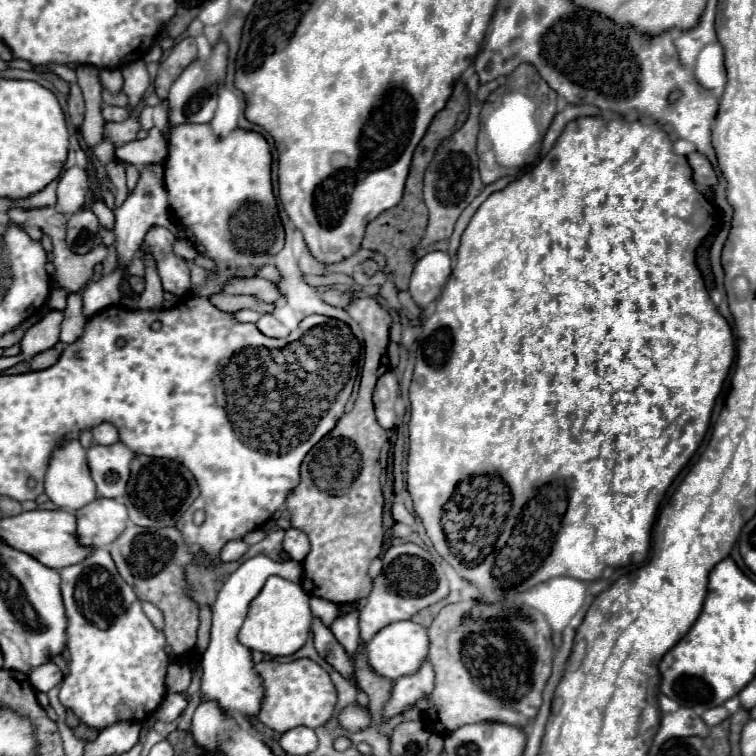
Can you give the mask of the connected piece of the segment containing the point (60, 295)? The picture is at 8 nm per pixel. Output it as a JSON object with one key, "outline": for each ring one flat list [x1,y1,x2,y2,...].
{"outline":[[54,289,48,297,48,307,62,311,66,307,66,295,68,295,66,289]]}

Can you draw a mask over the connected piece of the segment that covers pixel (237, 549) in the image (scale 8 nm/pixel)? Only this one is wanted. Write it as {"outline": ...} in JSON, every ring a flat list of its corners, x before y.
{"outline":[[230,541,230,543,224,545,220,557,222,557,224,563,228,563,228,561,240,561,248,549,250,549,250,545,244,543,244,541]]}

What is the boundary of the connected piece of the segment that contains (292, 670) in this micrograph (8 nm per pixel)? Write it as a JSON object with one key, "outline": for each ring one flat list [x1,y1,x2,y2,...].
{"outline":[[270,659,270,661,258,663,256,669,266,683,266,697,264,697,262,709,258,713,258,719,266,727,270,727,278,733,286,733,298,725,316,729,332,717,336,701,338,701,336,687,334,687,330,675,316,661,296,659,292,663,278,663,278,661]]}

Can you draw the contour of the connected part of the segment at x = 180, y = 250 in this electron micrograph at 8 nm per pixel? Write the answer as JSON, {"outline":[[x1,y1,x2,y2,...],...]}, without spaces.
{"outline":[[178,239,178,241,176,241,176,245,174,245,174,251,176,251,176,255,184,257,186,261,192,261,192,259,198,255,198,251,196,251,194,243,192,243,192,241,188,241,188,239]]}

